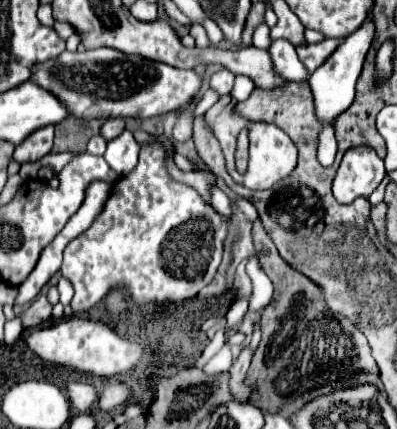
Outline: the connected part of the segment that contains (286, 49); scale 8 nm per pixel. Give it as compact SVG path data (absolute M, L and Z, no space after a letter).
M284 39L274 41L268 51L272 55L274 69L278 69L288 81L304 83L308 79L308 71L300 65L300 59L296 57L296 49L288 41Z

